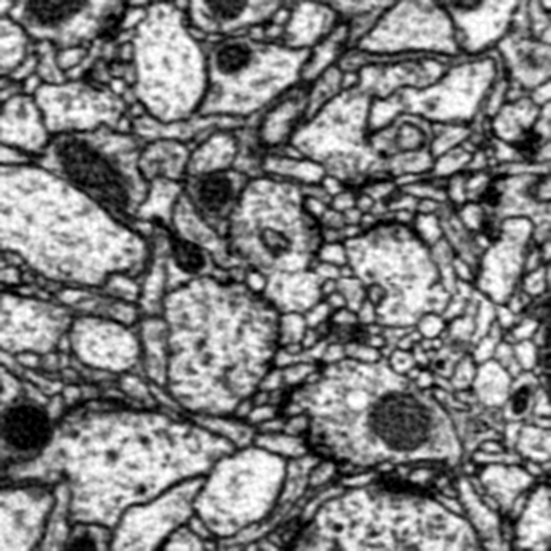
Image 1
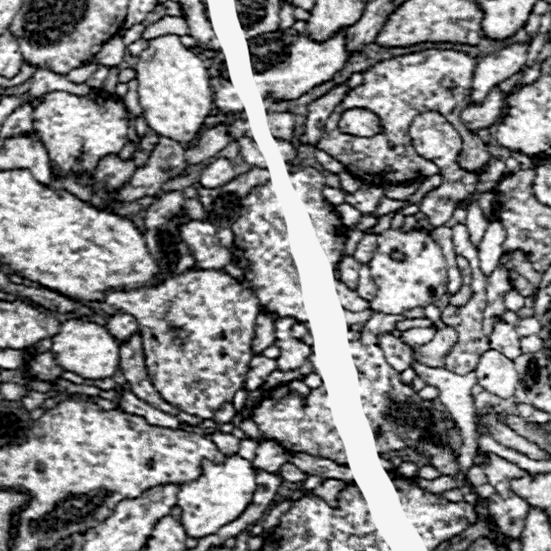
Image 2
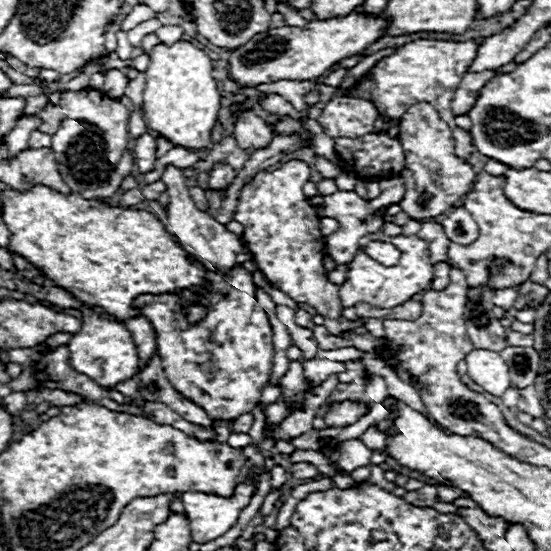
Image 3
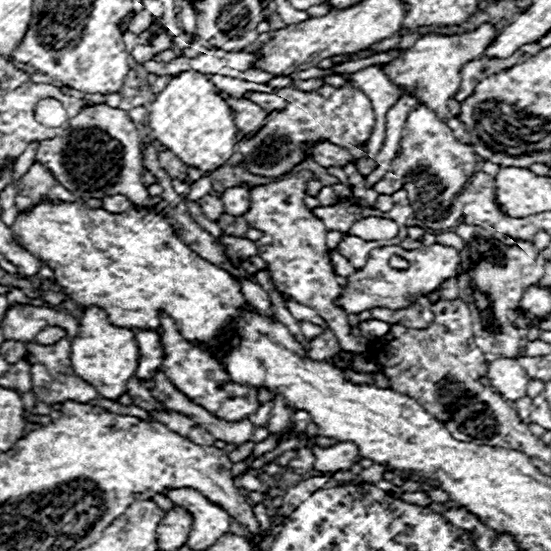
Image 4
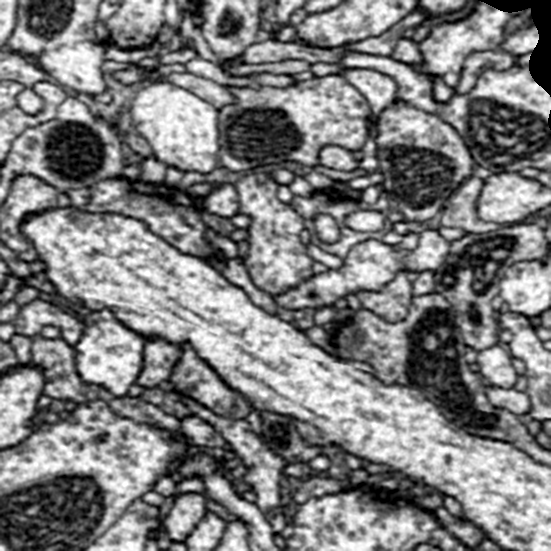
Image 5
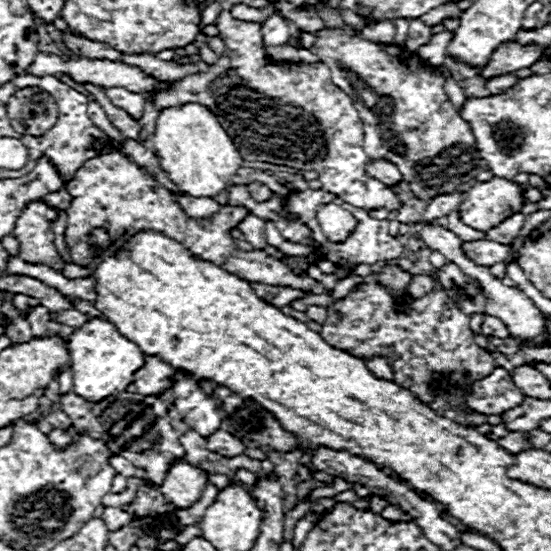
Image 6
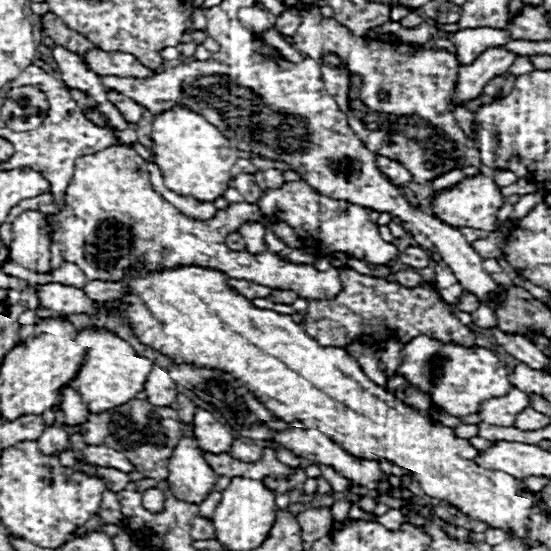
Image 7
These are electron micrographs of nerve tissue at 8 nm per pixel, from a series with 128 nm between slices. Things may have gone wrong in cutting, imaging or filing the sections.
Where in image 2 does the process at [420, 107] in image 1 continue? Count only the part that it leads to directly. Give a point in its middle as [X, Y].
[491, 71]

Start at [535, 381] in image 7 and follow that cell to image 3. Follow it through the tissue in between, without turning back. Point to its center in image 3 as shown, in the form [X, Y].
[487, 368]

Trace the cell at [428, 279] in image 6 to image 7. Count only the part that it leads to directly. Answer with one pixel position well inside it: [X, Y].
[407, 278]

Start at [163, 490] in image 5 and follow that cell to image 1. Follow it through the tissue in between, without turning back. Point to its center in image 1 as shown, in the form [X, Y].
[242, 490]

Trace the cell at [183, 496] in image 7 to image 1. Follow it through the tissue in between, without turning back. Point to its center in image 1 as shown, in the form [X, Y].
[184, 550]

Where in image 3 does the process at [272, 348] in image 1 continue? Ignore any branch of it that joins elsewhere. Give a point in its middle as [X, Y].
[223, 363]

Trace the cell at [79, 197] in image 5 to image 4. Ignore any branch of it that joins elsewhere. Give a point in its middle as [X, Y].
[119, 204]

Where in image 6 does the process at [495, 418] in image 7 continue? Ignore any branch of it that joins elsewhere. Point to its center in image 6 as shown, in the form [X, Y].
[525, 418]

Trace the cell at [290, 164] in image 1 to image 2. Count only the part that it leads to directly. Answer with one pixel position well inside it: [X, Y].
[255, 155]

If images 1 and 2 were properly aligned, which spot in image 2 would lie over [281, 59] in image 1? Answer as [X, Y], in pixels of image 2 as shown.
[297, 61]

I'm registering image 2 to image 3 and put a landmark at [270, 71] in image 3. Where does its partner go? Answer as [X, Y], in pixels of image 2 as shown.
[281, 73]

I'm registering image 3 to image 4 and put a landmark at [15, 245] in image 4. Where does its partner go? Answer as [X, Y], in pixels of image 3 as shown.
[13, 245]

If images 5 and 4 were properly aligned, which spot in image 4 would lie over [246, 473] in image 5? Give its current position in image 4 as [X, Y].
[242, 475]

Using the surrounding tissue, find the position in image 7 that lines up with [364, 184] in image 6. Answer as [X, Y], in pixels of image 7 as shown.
[356, 181]

